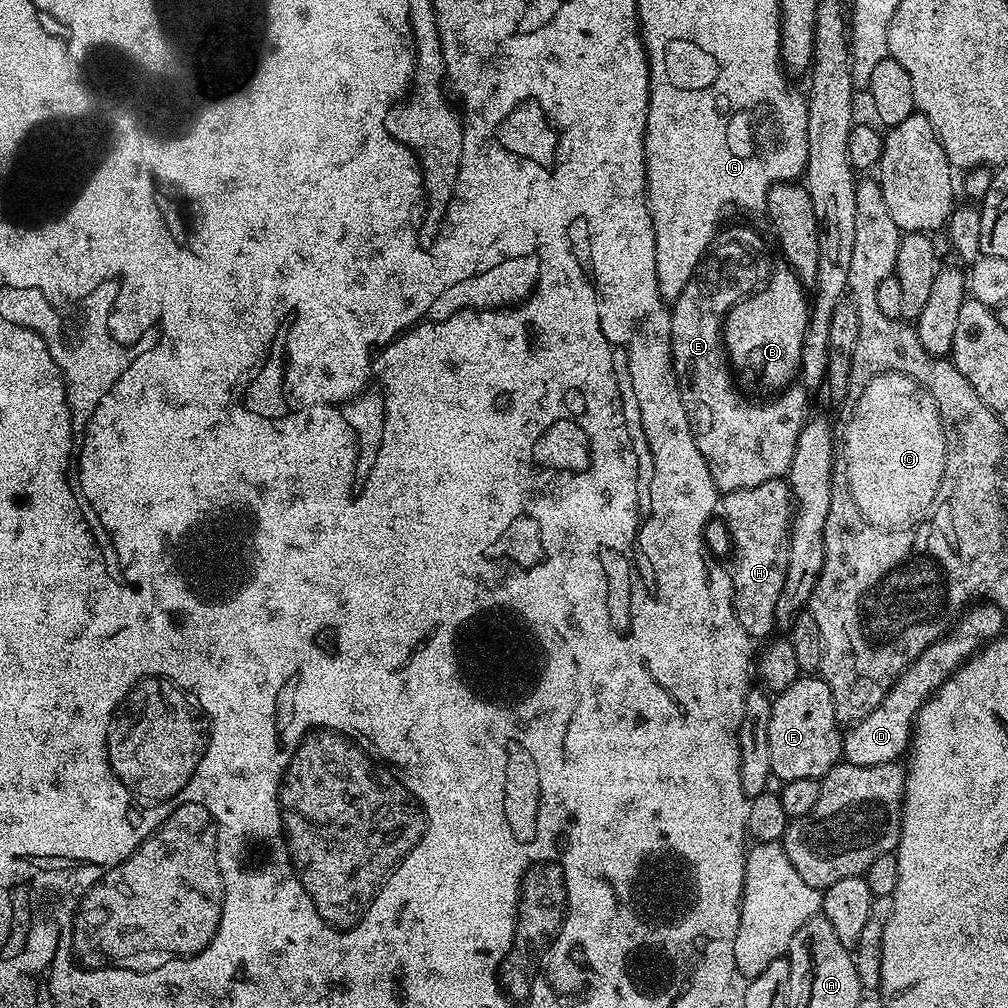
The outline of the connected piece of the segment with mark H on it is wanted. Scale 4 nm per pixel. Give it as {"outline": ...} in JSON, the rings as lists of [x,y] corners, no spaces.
{"outline":[[[787,479],[762,482],[760,486],[750,486],[746,490],[734,490],[723,493],[722,512],[728,523],[728,536],[732,539],[732,605],[738,618],[740,628],[753,638],[773,635],[772,627],[778,624],[775,607],[778,596],[782,594],[782,586],[786,586],[786,570],[788,569],[788,541],[790,539],[790,509],[794,501]]]}

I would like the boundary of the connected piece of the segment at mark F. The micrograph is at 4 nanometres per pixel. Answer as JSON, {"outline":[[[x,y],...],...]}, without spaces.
{"outline":[[[804,674],[772,701],[770,766],[787,782],[794,778],[820,780],[842,760],[842,725],[836,719],[830,686],[816,674]]]}

